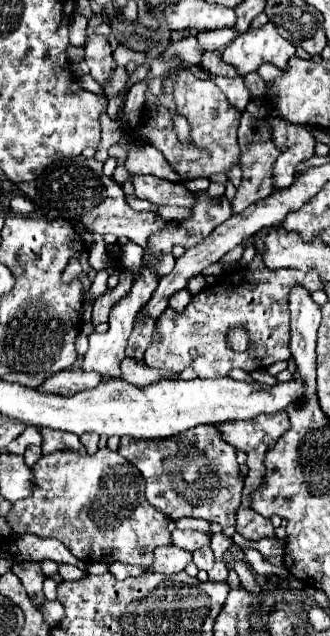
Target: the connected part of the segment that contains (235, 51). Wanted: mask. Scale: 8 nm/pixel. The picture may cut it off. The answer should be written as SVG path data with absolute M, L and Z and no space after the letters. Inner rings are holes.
M270 22L262 28L248 28L222 52L222 60L236 66L240 74L254 72L264 62L284 70L290 56L294 56L294 46Z

